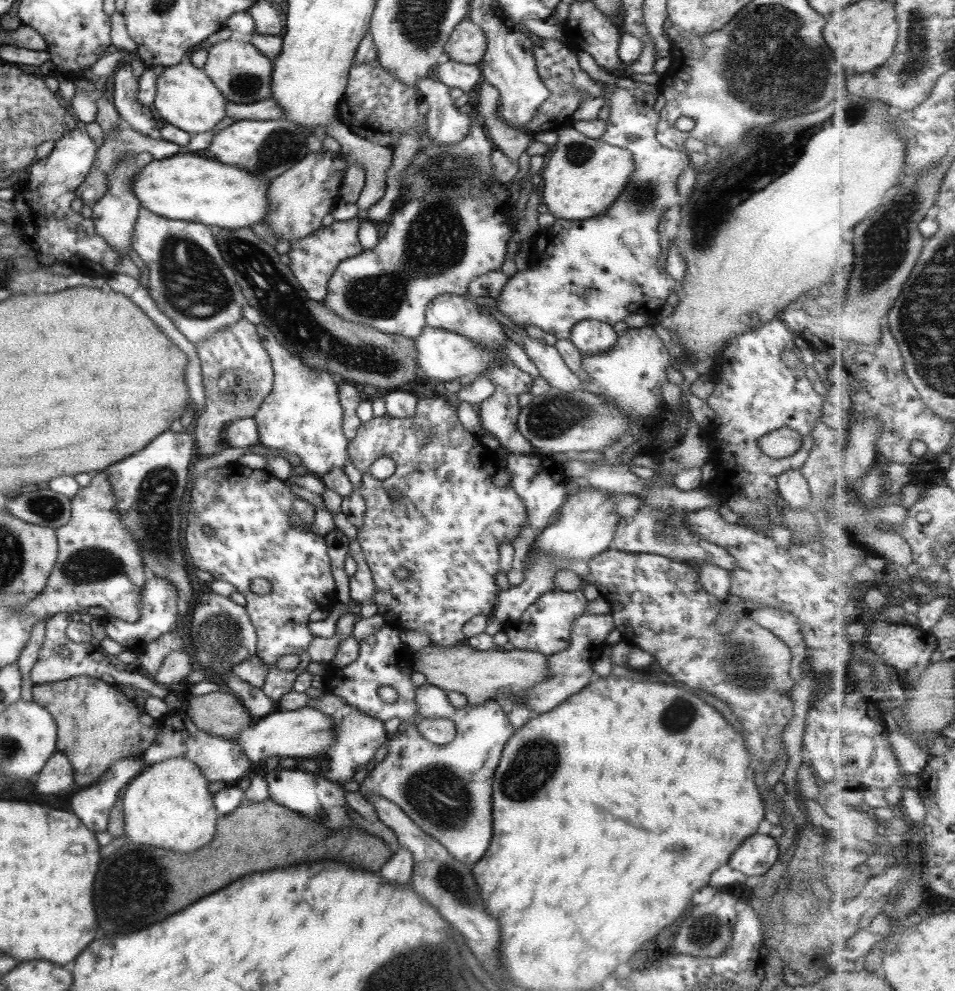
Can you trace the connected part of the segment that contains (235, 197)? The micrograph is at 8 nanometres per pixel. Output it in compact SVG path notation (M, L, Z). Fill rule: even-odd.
M177 154L163 160L151 160L149 164L139 169L130 180L131 193L139 201L140 207L148 212L165 217L169 220L185 220L185 222L199 222L205 226L219 226L219 228L245 228L262 222L267 212L267 188L269 180L255 178L235 166L225 166L209 158L201 158L205 154Z

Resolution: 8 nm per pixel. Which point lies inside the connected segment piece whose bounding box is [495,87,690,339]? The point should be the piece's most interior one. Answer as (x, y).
(603, 268)

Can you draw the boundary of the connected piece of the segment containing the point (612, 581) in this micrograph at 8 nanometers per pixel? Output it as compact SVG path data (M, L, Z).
M608 548L602 553L592 556L587 563L587 574L583 578L584 584L590 584L597 589L597 592L603 596L609 603L611 608L610 614L612 615L612 620L614 624L614 629L619 632L621 638L627 644L639 648L645 652L648 652L655 658L656 663L659 668L667 673L668 678L672 678L677 682L682 682L685 687L694 688L697 690L702 690L711 694L724 702L730 709L731 712L736 716L737 720L741 723L743 729L743 738L745 738L745 746L747 750L751 750L753 754L753 759L751 761L751 767L761 768L767 772L769 766L771 766L771 760L777 755L787 755L785 753L785 747L783 747L783 741L781 740L781 733L784 729L784 726L788 723L788 720L792 715L792 700L790 697L790 692L795 683L789 678L789 660L791 658L791 653L789 648L785 644L769 633L769 630L765 630L761 627L757 627L757 624L753 623L747 612L738 616L734 623L735 627L727 635L718 634L715 630L716 616L720 610L725 609L725 599L719 600L716 596L711 596L707 594L701 586L701 583L698 581L698 573L695 570L691 569L686 563L681 563L680 561L673 561L672 559L665 558L664 556L659 556L657 554L649 553L626 553L615 550L614 548Z

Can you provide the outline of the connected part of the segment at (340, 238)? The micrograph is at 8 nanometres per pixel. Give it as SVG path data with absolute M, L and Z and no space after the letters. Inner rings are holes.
M357 216L348 220L333 221L328 227L314 230L307 235L307 238L303 237L290 243L291 250L288 250L287 253L289 271L311 300L321 302L325 298L329 278L333 275L337 266L343 260L351 258L363 250L356 233L360 221L361 219Z

